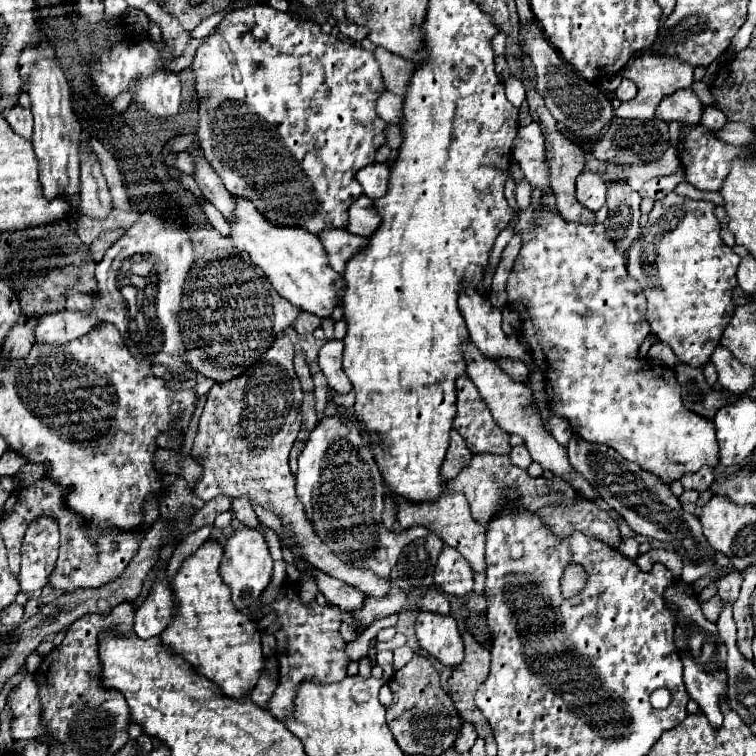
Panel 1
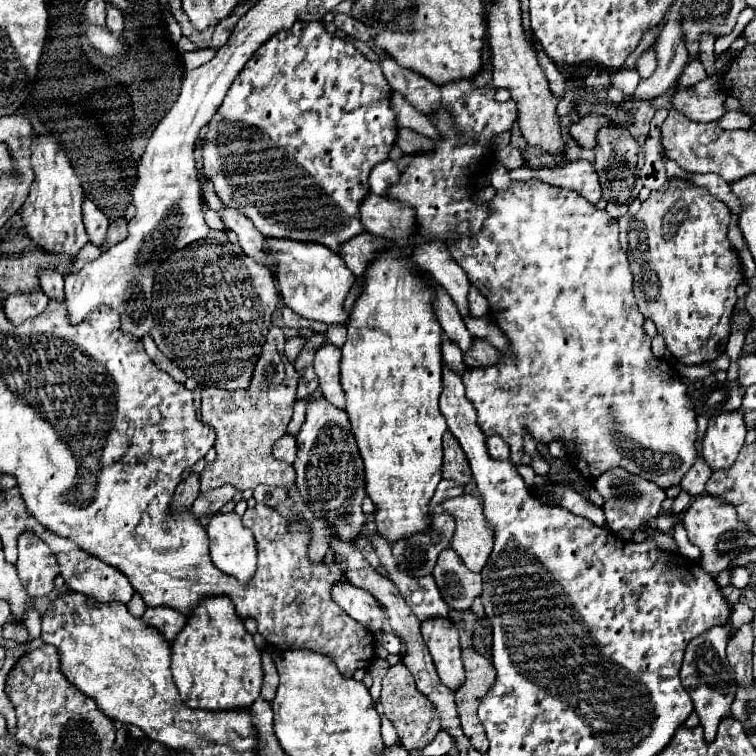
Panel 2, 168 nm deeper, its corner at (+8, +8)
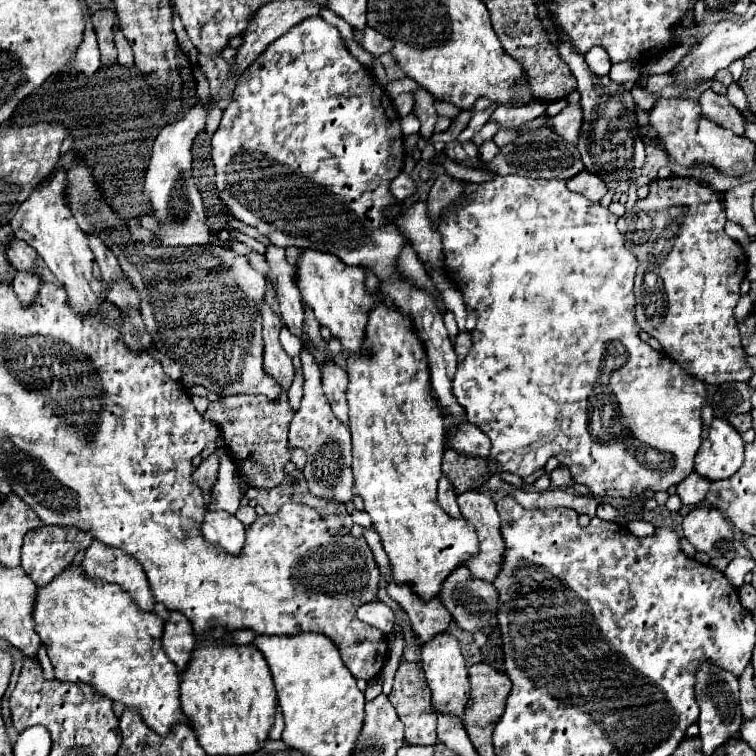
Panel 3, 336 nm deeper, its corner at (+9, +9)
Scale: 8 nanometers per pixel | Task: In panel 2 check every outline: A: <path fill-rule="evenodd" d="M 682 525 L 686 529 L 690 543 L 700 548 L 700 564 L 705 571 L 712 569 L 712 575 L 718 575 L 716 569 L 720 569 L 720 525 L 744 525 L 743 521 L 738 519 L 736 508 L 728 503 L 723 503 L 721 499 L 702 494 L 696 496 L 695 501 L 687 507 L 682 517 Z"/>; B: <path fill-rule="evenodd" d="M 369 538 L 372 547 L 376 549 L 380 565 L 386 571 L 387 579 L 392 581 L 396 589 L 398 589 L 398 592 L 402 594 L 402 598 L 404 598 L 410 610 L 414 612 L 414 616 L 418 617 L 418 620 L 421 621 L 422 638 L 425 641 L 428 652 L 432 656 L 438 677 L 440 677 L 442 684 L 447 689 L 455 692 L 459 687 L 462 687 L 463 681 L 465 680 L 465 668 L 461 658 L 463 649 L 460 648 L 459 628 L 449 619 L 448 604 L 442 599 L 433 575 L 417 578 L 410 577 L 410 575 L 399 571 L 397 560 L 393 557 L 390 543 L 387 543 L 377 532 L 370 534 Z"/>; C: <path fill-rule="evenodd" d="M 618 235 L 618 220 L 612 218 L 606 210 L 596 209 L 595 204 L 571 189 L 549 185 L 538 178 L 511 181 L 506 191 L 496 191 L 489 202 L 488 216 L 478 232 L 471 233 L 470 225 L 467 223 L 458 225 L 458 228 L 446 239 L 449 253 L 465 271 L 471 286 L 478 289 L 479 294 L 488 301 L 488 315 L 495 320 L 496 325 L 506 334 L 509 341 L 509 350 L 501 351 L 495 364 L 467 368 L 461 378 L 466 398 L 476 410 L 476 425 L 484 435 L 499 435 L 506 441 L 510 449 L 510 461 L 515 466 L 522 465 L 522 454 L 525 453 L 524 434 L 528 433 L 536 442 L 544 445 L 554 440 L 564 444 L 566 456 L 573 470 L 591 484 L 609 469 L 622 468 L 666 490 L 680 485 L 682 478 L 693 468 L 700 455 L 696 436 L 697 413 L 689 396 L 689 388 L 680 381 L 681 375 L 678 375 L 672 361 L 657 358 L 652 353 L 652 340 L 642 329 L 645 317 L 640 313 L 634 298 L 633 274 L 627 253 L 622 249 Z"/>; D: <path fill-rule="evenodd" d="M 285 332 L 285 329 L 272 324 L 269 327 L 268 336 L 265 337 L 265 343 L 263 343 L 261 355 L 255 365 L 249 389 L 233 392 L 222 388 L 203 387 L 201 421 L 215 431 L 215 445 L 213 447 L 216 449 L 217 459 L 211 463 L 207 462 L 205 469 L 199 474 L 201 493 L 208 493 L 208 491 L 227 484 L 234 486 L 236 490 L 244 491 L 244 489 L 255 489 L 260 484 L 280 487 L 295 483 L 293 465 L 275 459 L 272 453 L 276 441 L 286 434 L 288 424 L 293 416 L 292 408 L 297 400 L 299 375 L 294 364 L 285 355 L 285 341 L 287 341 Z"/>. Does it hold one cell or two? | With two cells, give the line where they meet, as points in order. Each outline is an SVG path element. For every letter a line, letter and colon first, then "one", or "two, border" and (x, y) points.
A: one
B: two, border (448, 618), (428, 618), (421, 622)
C: one
D: one

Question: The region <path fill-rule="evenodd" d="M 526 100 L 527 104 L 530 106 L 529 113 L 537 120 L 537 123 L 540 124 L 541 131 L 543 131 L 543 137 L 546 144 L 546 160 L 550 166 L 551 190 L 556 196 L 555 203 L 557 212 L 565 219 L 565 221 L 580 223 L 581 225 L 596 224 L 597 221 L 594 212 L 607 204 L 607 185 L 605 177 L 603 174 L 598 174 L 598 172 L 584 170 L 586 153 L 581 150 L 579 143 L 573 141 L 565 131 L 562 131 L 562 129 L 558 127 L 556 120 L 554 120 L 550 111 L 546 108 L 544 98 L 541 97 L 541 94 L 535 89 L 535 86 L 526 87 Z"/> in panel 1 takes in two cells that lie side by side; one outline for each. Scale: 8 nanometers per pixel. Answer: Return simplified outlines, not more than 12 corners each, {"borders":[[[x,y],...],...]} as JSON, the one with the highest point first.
{"borders":[[[535,86],[529,113],[540,124],[557,212],[596,224],[575,194],[586,153],[558,127]],[[583,170],[578,202],[596,212],[607,204],[603,174]]]}

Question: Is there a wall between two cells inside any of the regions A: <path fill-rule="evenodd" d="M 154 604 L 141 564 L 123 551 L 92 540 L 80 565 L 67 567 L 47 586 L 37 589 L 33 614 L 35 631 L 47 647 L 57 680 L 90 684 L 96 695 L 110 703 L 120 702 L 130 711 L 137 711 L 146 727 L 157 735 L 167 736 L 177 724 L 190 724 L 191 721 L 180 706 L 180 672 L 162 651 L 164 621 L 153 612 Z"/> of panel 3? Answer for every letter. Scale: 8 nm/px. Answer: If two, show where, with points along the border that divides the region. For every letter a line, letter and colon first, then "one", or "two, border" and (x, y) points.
A: two, border (80, 564), (82, 573), (85, 576), (93, 580), (118, 585), (141, 609), (152, 611)

